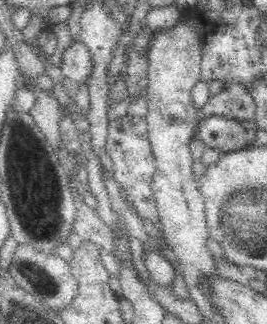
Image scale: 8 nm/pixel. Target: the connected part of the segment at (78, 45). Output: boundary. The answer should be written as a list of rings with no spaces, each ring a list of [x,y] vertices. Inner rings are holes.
[[[72,38],[58,65],[58,72],[67,82],[86,83],[92,70],[89,48],[79,39]]]

